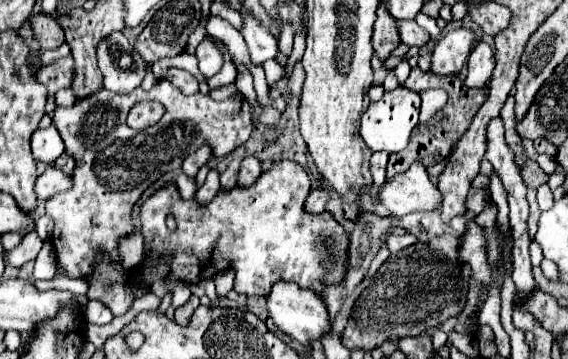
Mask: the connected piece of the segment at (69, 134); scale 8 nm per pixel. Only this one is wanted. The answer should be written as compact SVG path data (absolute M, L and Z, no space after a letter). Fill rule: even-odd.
M161 79L151 91L143 91L141 87L137 87L129 95L115 95L107 89L101 89L97 95L77 101L71 107L57 107L53 113L53 125L61 133L65 149L75 157L77 165L73 171L73 189L47 199L47 213L55 221L51 243L57 253L57 263L65 271L65 275L73 279L83 277L85 281L89 281L91 275L87 273L89 271L93 273L97 255L107 253L111 261L119 265L123 263L119 255L119 239L131 237L137 233L131 221L131 211L133 211L133 205L139 201L139 197L143 195L143 191L149 185L153 185L163 173L181 169L181 163L187 159L187 155L195 153L203 145L209 145L215 157L225 157L233 153L251 135L251 111L249 111L249 101L239 91L235 93L233 99L213 101L211 97L205 97L201 93L187 97L179 89L175 89L169 81ZM143 99L153 99L163 103L167 107L167 113L157 125L145 131L135 131L127 125L127 113L135 103Z

